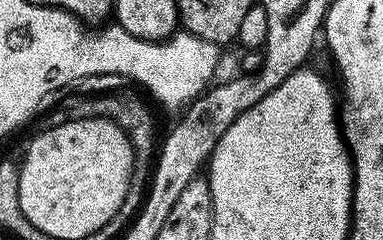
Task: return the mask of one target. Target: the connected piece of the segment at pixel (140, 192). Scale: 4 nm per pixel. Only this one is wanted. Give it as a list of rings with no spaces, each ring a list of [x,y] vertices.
[[[95,95],[92,99],[79,99],[76,103],[71,103],[68,107],[63,107],[60,111],[55,111],[51,115],[50,122],[66,123],[69,119],[112,119],[117,123],[123,132],[129,137],[131,147],[135,150],[135,174],[131,177],[131,188],[123,202],[122,214],[127,217],[134,216],[139,208],[143,206],[145,198],[145,188],[149,183],[149,168],[157,155],[157,135],[155,139],[155,119],[151,116],[151,111],[139,99],[126,99],[123,95]]]

